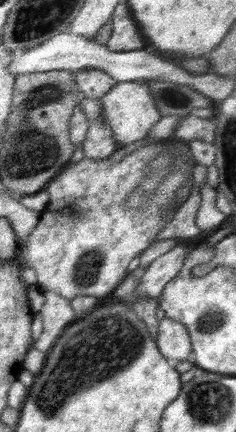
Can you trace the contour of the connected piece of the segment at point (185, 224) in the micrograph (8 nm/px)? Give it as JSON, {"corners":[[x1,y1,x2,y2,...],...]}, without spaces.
{"corners":[[196,186,192,189,189,199,177,209,173,221,159,230,155,236,155,243,161,239,171,239,171,237,183,237,183,239,192,239,201,242,205,239,202,229,195,225,196,213,201,204,201,187]]}

